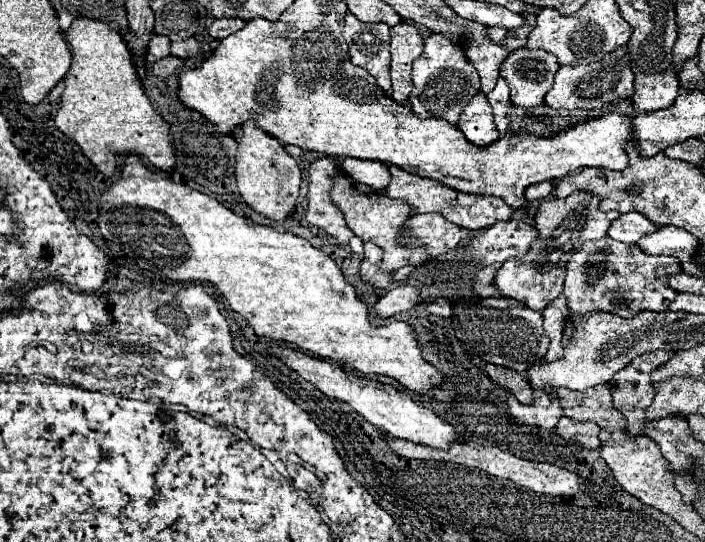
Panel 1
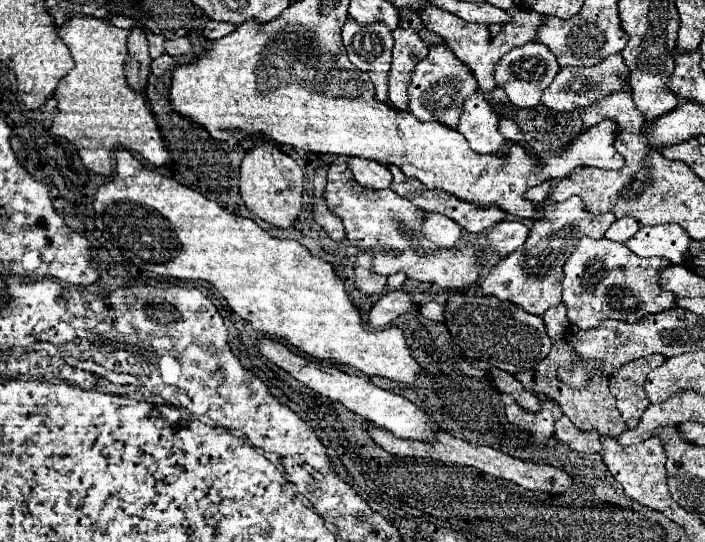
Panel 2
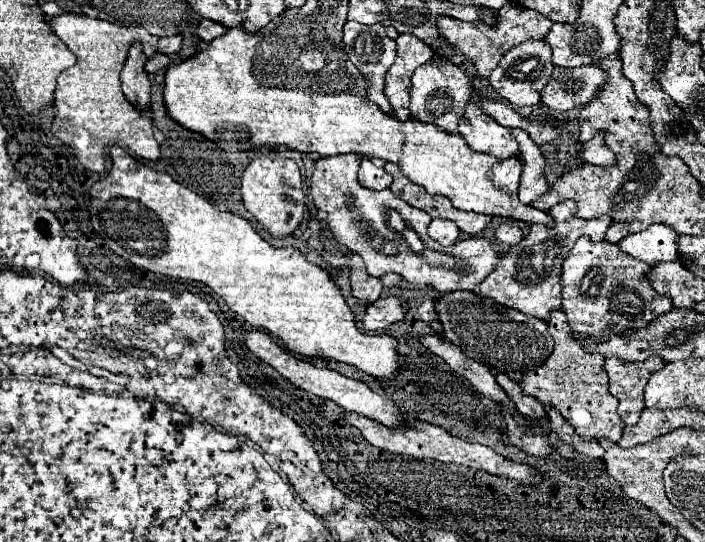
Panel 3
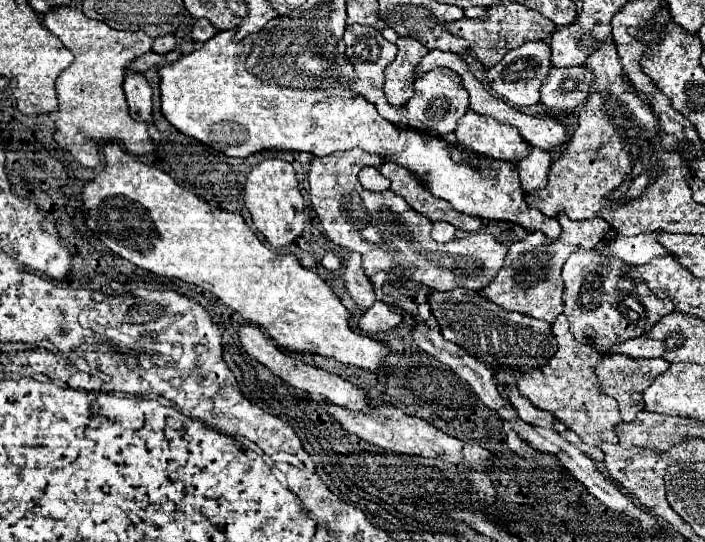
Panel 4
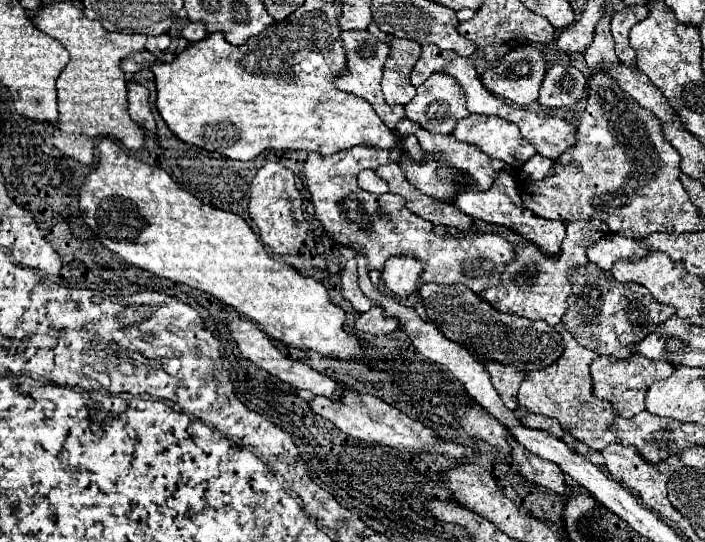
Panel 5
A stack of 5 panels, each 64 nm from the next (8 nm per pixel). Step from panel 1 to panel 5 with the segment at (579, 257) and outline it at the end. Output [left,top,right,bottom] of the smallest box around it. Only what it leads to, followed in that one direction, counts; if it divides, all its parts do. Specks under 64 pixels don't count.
[562,264,674,360]

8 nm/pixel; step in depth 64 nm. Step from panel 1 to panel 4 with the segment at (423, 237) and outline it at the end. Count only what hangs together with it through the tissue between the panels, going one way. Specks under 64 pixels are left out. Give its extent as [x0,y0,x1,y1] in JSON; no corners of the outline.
[432,222,456,244]

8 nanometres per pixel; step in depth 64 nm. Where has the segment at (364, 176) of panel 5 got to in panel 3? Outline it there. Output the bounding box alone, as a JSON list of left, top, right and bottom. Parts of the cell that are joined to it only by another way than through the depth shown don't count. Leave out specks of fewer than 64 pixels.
[358,160,392,190]

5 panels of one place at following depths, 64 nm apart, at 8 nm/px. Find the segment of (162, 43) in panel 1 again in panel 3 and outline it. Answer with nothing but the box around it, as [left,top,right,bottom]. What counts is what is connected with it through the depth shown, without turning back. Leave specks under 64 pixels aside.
[48,12,160,172]

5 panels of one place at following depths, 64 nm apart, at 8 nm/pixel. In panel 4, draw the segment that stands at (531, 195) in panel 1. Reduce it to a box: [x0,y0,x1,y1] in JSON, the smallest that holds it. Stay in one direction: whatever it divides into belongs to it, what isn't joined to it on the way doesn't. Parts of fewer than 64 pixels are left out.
[518,146,550,192]

